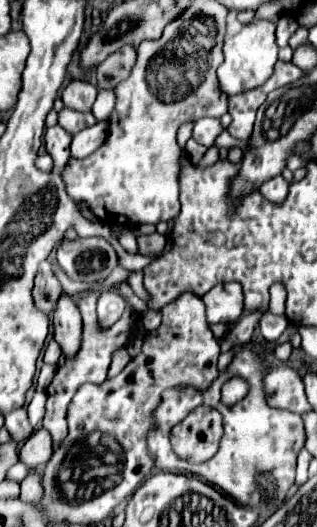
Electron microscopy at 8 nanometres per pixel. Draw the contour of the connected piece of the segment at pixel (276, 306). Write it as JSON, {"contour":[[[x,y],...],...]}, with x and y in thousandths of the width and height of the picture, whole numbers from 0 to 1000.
{"contour":[[[883,535],[864,537],[852,550],[849,590],[871,598],[896,598],[905,554]]]}

